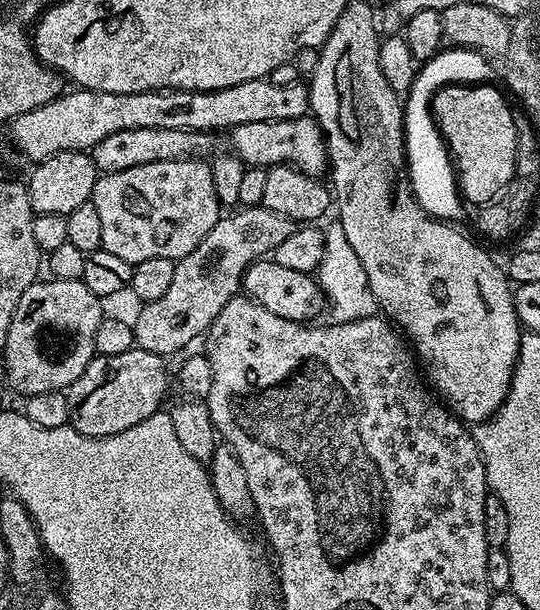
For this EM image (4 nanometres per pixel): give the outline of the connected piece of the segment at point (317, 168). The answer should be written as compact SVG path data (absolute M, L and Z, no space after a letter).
M309 115L298 119L282 119L266 123L242 123L231 130L234 152L245 166L271 167L293 165L303 173L320 175L329 168L328 142L316 118Z

